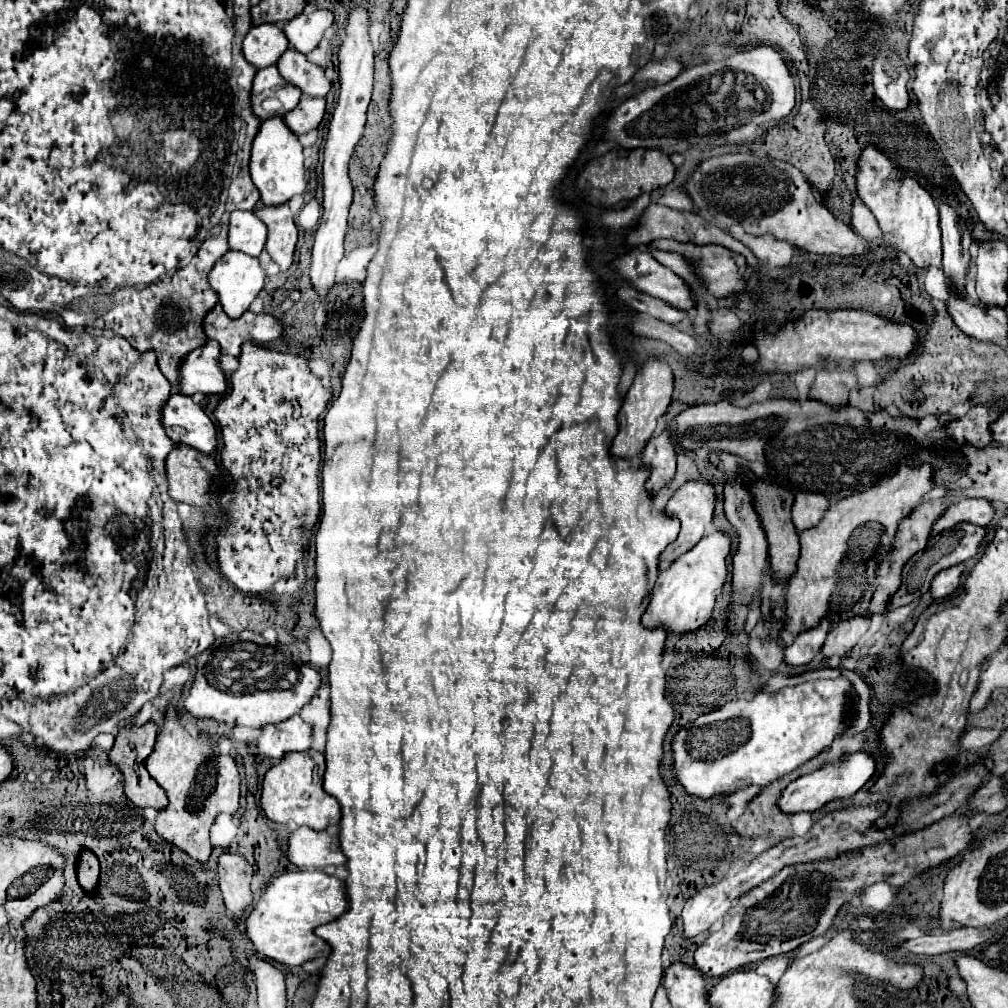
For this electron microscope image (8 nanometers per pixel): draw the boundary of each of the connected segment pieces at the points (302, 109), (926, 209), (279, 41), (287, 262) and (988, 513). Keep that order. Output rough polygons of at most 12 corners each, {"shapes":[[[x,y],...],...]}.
{"shapes":[[[303,95],[285,115],[295,135],[317,129],[325,115],[325,99]],[[875,147],[857,189],[883,243],[941,267],[939,209]],[[275,23],[251,27],[245,59],[257,69],[277,63],[287,37]],[[289,205],[255,213],[269,229],[267,253],[287,271],[297,229]],[[961,499],[951,505],[931,537],[973,523],[985,527],[995,509],[985,499]]]}

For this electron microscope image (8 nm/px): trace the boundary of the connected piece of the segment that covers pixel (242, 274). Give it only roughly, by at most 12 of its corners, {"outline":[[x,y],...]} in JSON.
{"outline":[[239,251],[209,273],[225,313],[243,315],[265,287],[261,261]]}

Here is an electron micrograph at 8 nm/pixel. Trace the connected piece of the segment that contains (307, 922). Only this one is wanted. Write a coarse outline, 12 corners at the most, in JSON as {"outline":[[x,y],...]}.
{"outline":[[275,877],[245,919],[255,951],[285,965],[327,957],[315,927],[347,911],[345,881]]}

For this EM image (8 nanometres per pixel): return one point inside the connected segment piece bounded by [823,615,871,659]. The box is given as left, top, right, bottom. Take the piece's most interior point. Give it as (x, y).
(847, 633)

